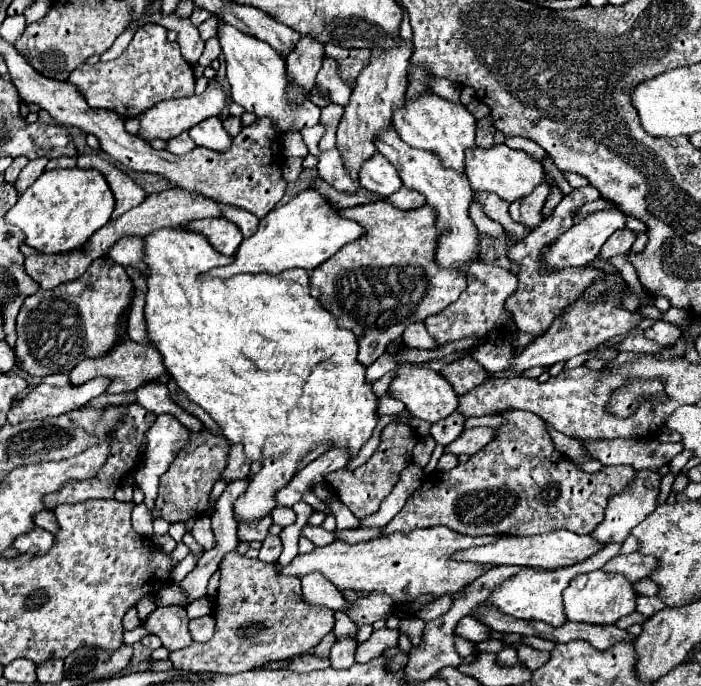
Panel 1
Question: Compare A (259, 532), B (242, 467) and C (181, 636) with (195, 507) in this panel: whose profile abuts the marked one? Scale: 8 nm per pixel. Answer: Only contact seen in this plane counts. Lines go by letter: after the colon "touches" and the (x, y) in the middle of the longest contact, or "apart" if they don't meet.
A: apart
B: touches (227, 459)
C: apart

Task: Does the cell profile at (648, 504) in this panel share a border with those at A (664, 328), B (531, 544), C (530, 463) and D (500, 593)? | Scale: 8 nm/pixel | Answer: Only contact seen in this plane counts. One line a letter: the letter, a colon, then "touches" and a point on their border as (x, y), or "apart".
A: apart
B: touches (596, 540)
C: touches (609, 499)
D: touches (614, 542)

